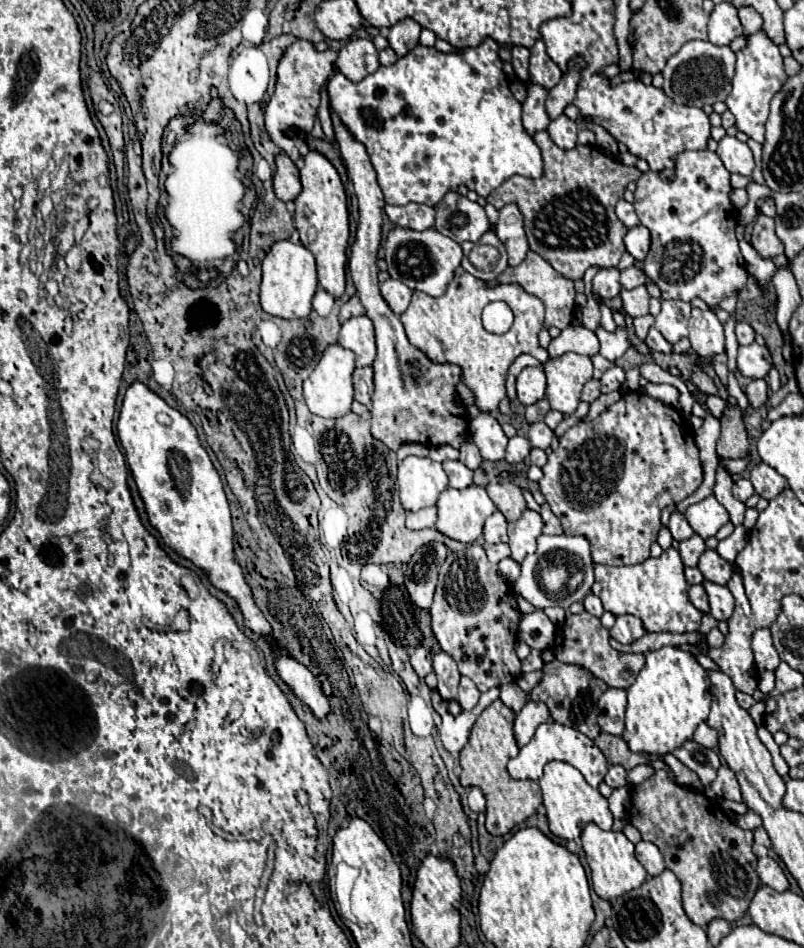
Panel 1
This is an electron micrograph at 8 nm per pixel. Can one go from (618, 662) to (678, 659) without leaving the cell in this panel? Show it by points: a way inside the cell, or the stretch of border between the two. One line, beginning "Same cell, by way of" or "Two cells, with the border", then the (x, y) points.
Two cells, with the border (626, 690), (635, 682), (637, 675), (645, 666), (646, 659), (644, 654)

